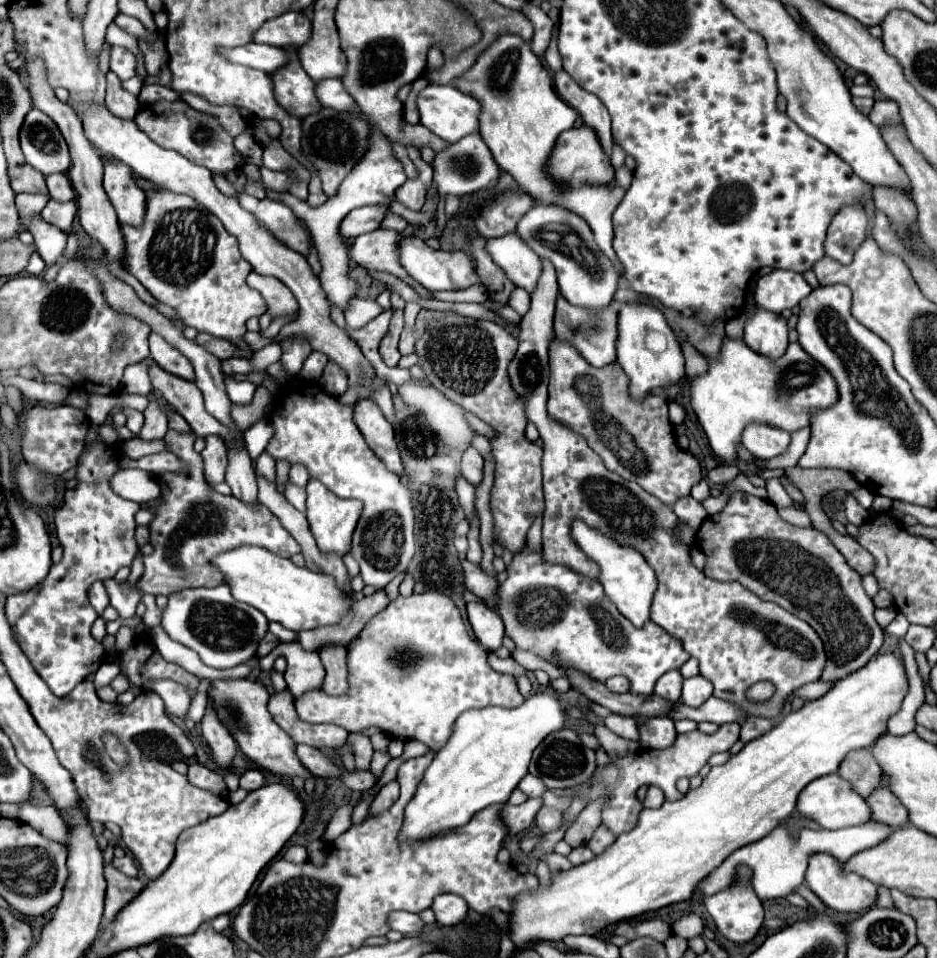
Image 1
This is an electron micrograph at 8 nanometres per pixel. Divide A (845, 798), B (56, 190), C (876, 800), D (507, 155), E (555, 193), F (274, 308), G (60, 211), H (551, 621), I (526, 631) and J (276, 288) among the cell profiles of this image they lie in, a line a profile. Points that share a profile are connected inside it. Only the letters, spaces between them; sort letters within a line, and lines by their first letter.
A
B
C
D E
F J
G
H I

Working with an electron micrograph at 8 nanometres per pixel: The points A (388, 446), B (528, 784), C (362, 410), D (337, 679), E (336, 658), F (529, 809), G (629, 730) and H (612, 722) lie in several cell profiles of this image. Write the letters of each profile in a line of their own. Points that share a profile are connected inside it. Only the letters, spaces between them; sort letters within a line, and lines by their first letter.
A C
B
D E
F
G H

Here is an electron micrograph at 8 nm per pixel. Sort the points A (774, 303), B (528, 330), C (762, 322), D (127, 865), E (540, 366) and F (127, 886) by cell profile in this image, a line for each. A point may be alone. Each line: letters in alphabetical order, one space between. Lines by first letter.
A
B E
C
D
F

